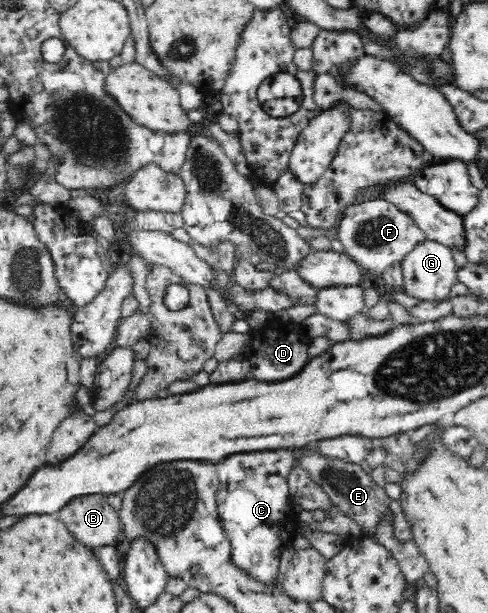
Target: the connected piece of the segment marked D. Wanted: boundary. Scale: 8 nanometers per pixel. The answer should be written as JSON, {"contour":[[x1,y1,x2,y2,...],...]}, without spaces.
{"contour":[[271,316,267,323,251,333,250,365,251,377,266,383,283,382,297,376,298,372,310,362,308,344,310,336,301,322,284,321]]}

